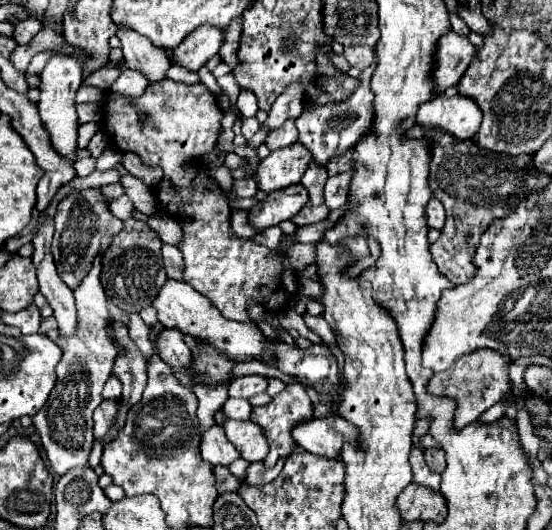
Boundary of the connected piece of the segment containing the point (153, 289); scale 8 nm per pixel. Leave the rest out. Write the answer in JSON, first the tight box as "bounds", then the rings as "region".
{"bounds":[101,219,165,313],"region":[[[127,219],[123,221],[123,231],[113,239],[105,259],[101,283],[107,297],[125,313],[139,313],[143,307],[151,305],[159,289],[165,285],[165,265],[161,255],[161,239],[143,221]]]}

